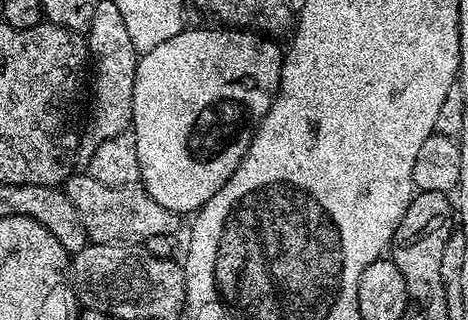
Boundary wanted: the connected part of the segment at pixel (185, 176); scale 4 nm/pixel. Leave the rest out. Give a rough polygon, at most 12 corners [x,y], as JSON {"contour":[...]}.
{"contour":[[193,27],[137,60],[140,186],[196,213],[271,109],[282,48]]}

